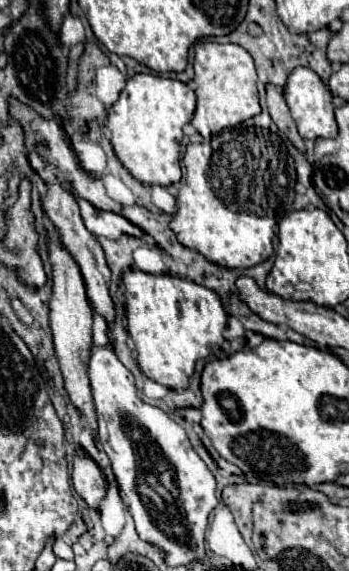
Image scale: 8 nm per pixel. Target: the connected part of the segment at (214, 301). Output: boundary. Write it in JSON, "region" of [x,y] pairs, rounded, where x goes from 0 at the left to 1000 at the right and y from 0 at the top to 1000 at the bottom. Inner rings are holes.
{"region":[[[364,473],[352,494],[364,578],[393,609],[404,651],[479,680],[536,680],[559,651],[559,634],[593,627],[645,599],[639,578],[650,574],[656,553],[633,522],[610,508],[513,483],[444,483],[404,473]]]}

